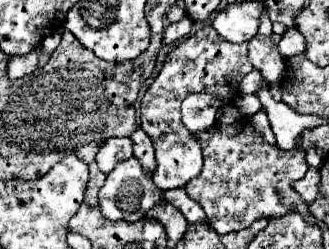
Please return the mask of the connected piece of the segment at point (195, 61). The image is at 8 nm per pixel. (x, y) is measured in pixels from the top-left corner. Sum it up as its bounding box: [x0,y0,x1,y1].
[140,27,254,189]

